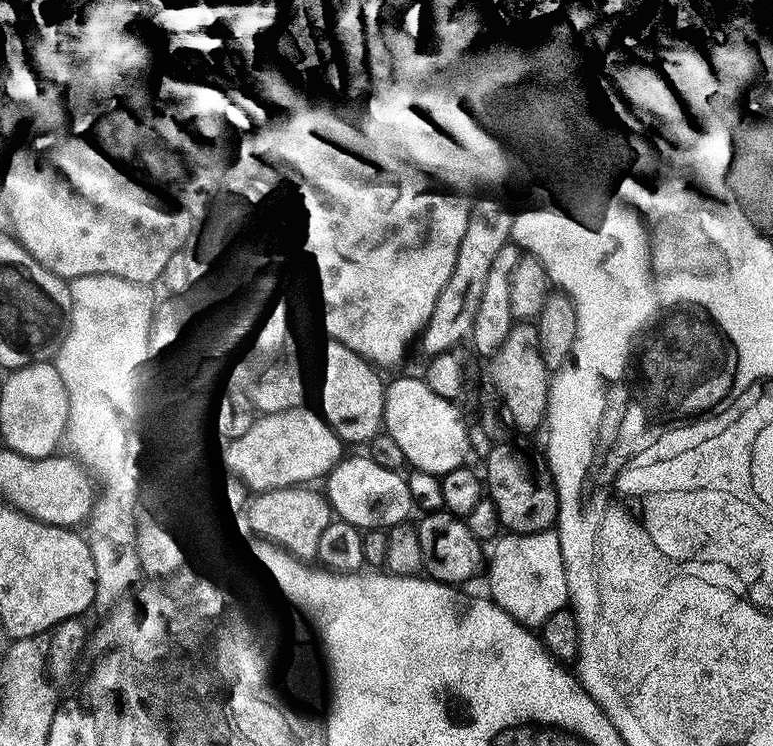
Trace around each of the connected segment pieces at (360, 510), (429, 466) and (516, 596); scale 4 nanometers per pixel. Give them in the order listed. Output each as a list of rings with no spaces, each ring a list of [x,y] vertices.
[[[367,454],[352,455],[345,455],[343,462],[330,473],[330,481],[332,480],[330,493],[337,509],[361,526],[369,524],[387,526],[394,523],[399,516],[405,515],[410,497],[408,484],[400,477],[401,473],[374,462]]]
[[[419,378],[398,380],[387,385],[382,405],[382,424],[398,442],[400,459],[421,476],[439,477],[444,469],[457,463],[462,428],[452,410],[449,397],[434,394]]]
[[[551,523],[543,524],[537,528],[512,528],[501,531],[495,540],[491,541],[490,564],[492,569],[488,572],[488,592],[492,603],[498,605],[506,614],[510,614],[523,624],[524,627],[533,630],[539,629],[541,624],[550,618],[550,614],[558,614],[558,610],[569,607],[568,583],[566,582],[566,570],[562,562],[562,546]]]

